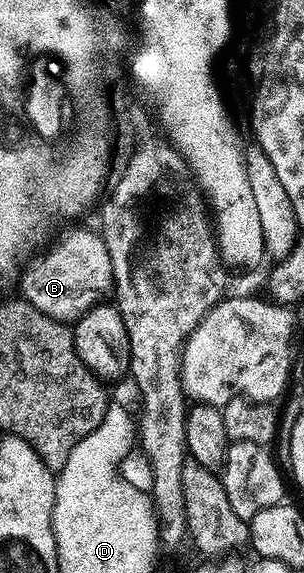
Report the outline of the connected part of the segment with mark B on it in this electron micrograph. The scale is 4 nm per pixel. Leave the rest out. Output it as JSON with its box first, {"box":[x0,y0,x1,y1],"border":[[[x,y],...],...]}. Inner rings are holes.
{"box":[21,229,115,325],"border":[[[79,229],[61,240],[41,261],[30,265],[21,279],[21,295],[49,318],[73,325],[114,292],[115,282],[114,264],[103,238],[94,230]]]}

